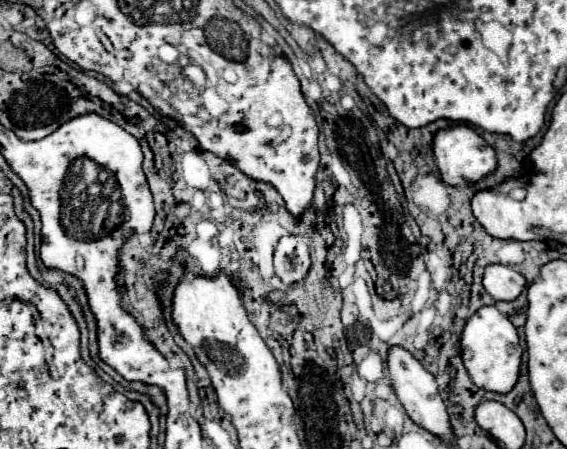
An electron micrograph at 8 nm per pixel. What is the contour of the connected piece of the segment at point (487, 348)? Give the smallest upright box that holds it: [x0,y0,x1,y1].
[460,306,522,392]

